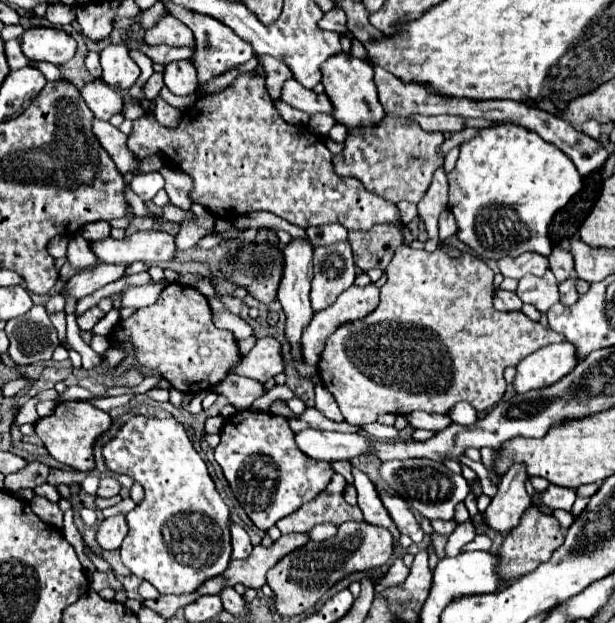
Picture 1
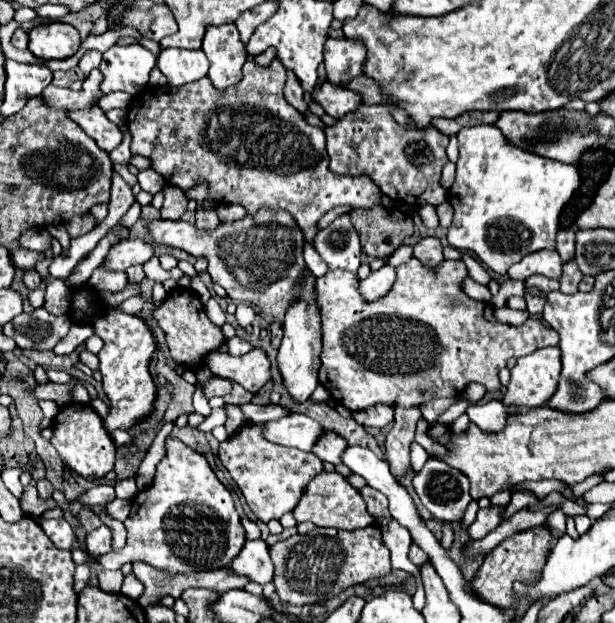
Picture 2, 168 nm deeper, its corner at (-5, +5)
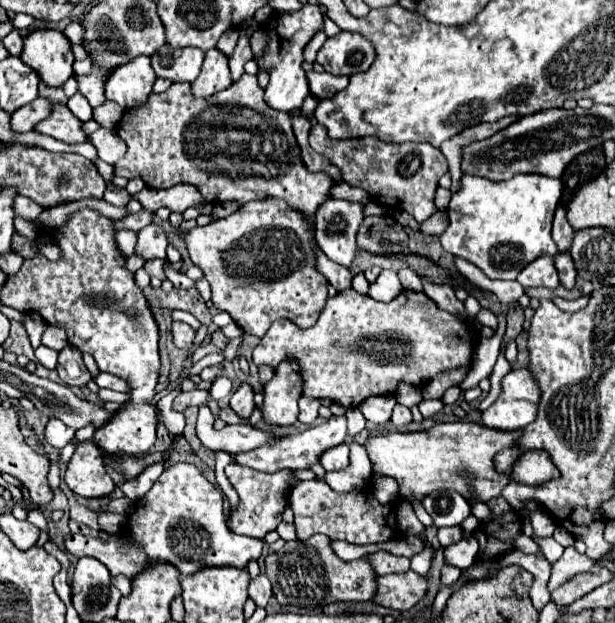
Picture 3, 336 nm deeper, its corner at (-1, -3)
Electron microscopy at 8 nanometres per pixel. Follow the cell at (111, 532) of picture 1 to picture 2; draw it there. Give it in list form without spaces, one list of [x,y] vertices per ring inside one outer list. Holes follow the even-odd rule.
[[[100,525],[86,537],[86,549],[90,555],[102,555],[112,549],[112,529],[106,525]]]

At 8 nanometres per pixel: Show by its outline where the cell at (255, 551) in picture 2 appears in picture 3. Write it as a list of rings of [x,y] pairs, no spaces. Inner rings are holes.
[[[260,573],[256,579],[250,581],[248,597],[256,603],[256,607],[266,607],[268,605],[268,599],[272,597],[272,587],[270,587],[270,581],[264,573]]]

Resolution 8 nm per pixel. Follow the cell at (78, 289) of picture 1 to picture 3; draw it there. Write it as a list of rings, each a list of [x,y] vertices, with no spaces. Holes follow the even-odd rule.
[[[150,223],[148,227],[144,227],[138,233],[138,245],[136,245],[136,253],[142,255],[146,261],[152,257],[160,257],[166,259],[166,247],[168,247],[168,239],[166,233],[160,225]]]

